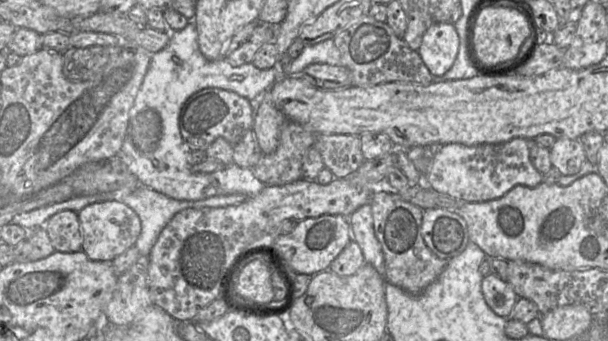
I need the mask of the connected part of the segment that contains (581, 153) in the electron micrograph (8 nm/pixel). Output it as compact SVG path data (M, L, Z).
M558 138L550 149L550 160L562 175L570 176L580 171L587 157L579 139Z

